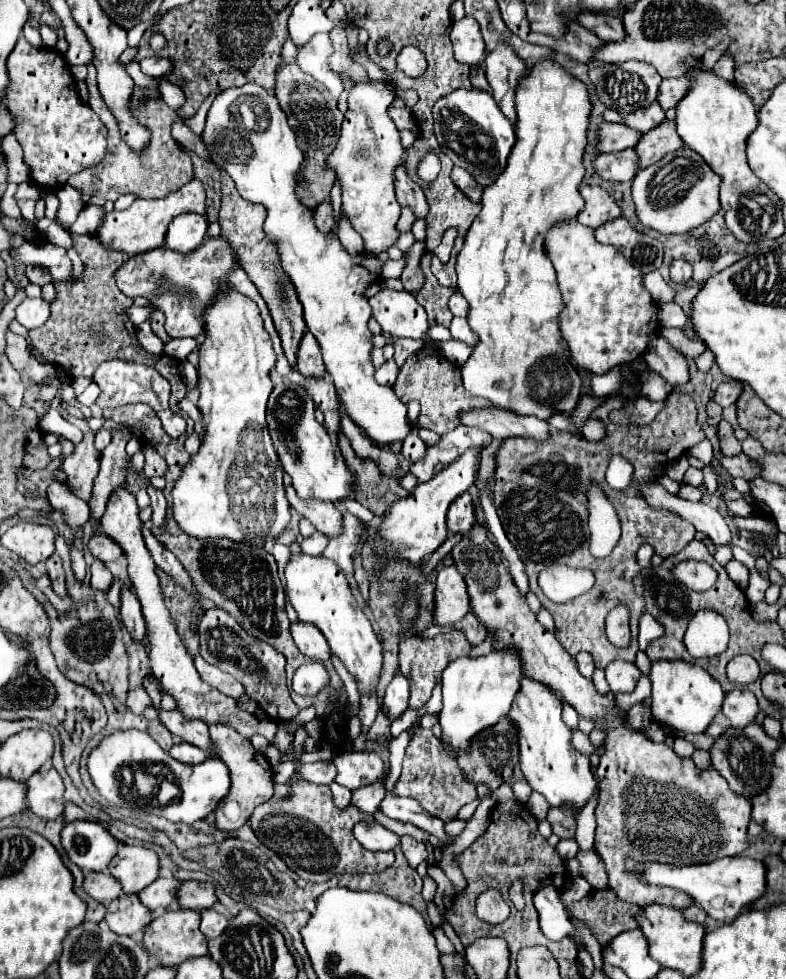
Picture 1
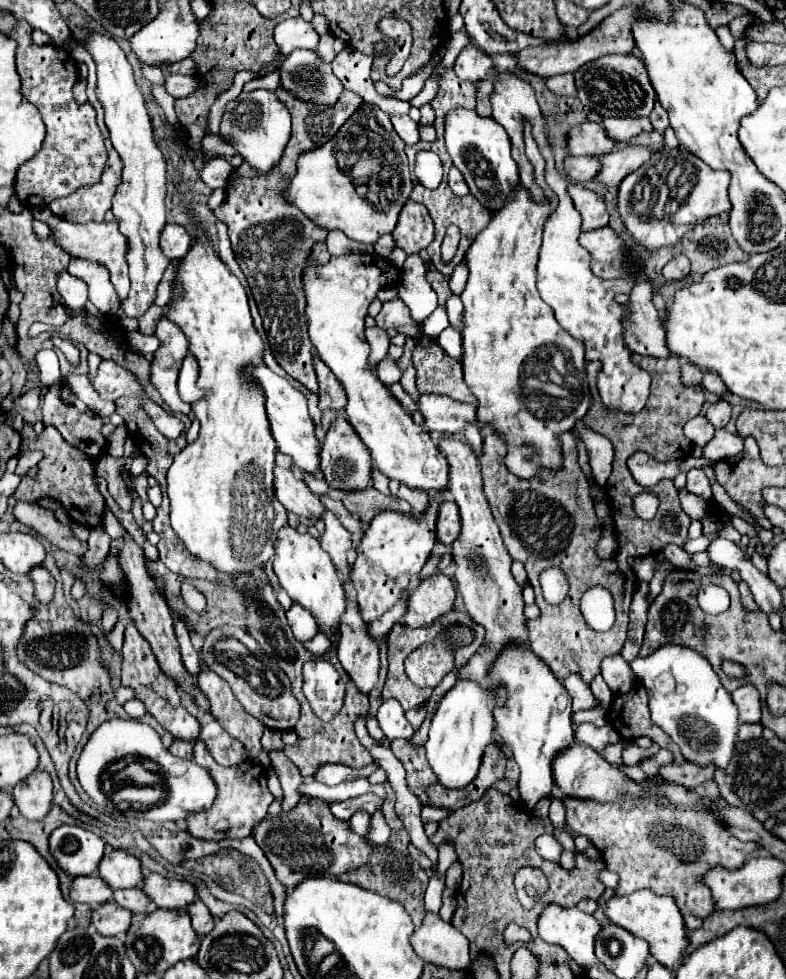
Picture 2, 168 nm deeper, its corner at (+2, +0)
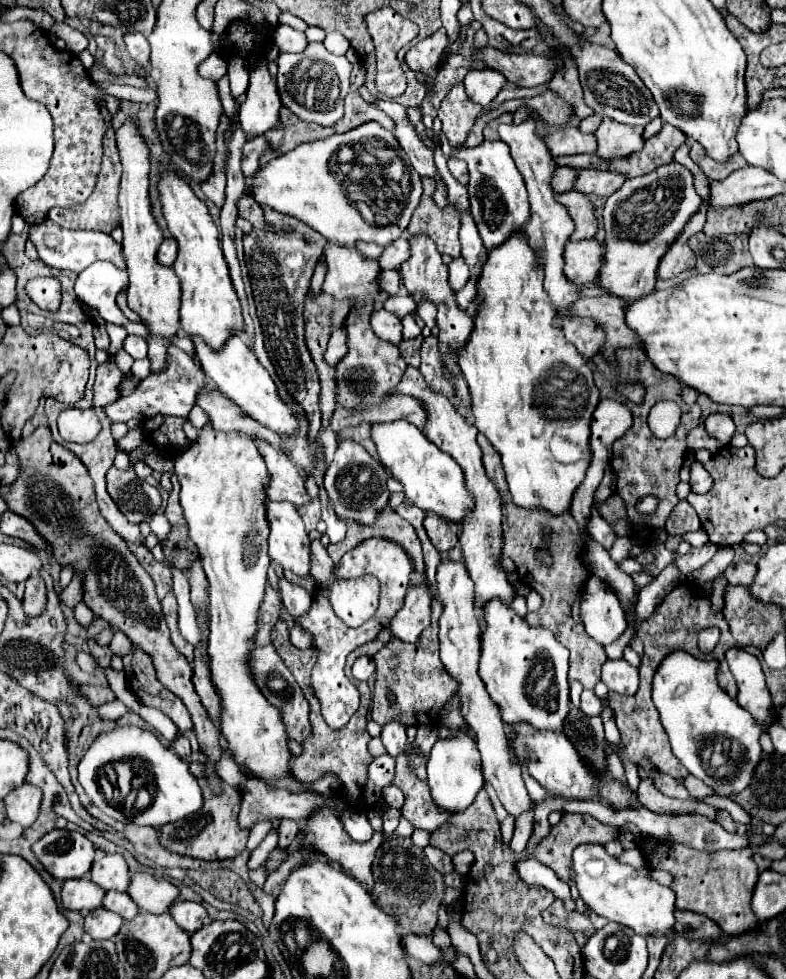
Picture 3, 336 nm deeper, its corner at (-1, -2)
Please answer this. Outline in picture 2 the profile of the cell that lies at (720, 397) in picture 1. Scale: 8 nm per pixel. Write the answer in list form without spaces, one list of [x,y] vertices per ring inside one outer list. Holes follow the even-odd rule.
[[[724,399],[712,403],[712,405],[708,407],[706,417],[708,417],[708,421],[712,421],[712,425],[714,425],[716,429],[722,429],[722,427],[730,421],[730,403],[724,401]]]

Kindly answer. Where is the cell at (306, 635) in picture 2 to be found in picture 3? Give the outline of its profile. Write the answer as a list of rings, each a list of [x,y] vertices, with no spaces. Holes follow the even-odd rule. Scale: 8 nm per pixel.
[[[281,577],[279,579],[279,591],[281,591],[281,599],[283,599],[285,609],[289,611],[289,615],[293,619],[307,613],[307,607],[311,605],[311,595],[301,585],[291,583],[285,577]]]

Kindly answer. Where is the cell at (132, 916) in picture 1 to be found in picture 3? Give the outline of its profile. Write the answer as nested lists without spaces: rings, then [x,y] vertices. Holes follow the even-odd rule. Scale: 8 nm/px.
[[[97,907],[97,909],[87,913],[83,929],[93,939],[111,939],[117,935],[121,925],[123,925],[123,919],[119,919],[119,915],[107,911],[103,907]]]

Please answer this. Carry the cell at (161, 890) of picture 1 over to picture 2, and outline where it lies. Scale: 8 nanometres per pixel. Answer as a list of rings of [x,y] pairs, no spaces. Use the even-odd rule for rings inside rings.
[[[134,887],[134,889],[122,889],[122,891],[114,891],[114,897],[118,905],[124,905],[126,909],[130,909],[132,913],[144,913],[148,911],[150,907],[150,897],[140,889],[140,887]]]

